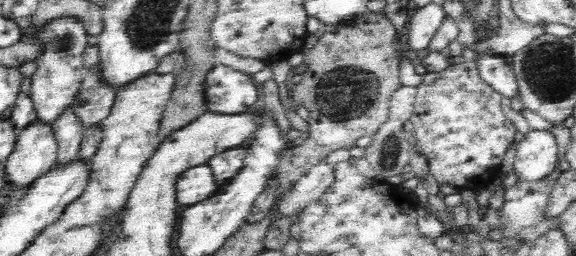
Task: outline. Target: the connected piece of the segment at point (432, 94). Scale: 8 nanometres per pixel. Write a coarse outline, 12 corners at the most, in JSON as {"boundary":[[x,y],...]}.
{"boundary":[[476,61],[416,87],[410,152],[439,186],[492,182],[516,126]]}

